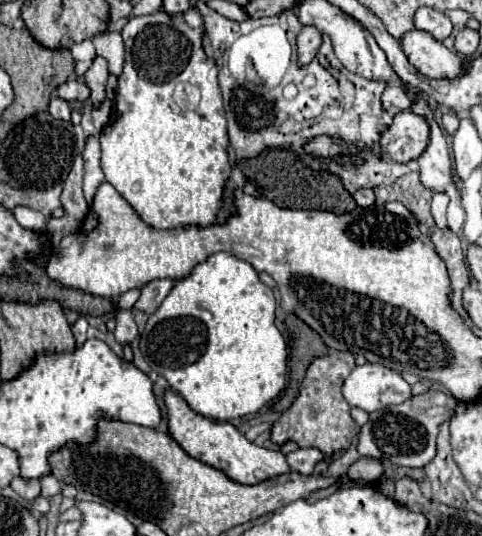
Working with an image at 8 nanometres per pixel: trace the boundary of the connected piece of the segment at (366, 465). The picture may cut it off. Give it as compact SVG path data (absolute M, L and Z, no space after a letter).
M363 457L363 459L359 459L357 463L353 463L351 469L349 469L345 475L347 475L349 481L371 485L371 483L375 483L383 473L384 469L380 459Z

